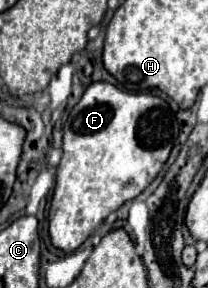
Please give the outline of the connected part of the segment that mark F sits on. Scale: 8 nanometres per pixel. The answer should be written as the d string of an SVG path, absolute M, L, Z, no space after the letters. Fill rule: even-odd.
M91 83L81 101L69 113L63 127L63 157L57 167L57 185L49 209L49 235L57 249L75 251L99 227L99 223L125 201L135 199L161 171L179 135L171 107L153 93L125 93L111 83Z

